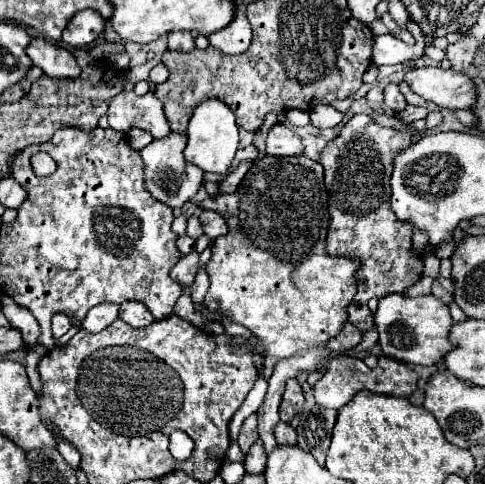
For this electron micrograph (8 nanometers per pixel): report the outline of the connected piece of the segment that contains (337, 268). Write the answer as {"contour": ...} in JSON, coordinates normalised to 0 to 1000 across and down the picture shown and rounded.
{"contour":[[[555,320],[530,324],[522,349],[513,349],[485,399],[431,407],[419,415],[419,428],[460,444],[472,465],[472,481],[443,494],[439,531],[423,548],[435,585],[423,634],[456,659],[509,676],[542,713],[542,779],[555,783],[575,746],[596,742],[625,721],[674,717],[715,663],[715,634],[736,597],[728,564],[736,560],[740,539],[670,523],[678,436],[662,337],[625,320],[588,329]]]}

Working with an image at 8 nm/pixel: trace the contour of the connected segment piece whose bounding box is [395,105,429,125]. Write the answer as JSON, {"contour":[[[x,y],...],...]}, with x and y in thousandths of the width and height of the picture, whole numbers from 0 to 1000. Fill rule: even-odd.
{"contour":[[[839,217],[827,233],[814,233],[814,246],[823,246],[823,250],[827,250],[827,254],[835,254],[835,258],[843,258],[843,254],[852,254],[852,250],[860,250],[860,246],[876,246],[876,238],[880,238],[880,233],[885,233],[880,225]]]}

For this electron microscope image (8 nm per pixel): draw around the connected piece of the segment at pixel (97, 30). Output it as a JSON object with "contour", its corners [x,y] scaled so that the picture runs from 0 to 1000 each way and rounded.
{"contour":[[[163,23],[130,60],[126,85],[146,97],[179,97],[212,68],[216,43],[196,23]]]}

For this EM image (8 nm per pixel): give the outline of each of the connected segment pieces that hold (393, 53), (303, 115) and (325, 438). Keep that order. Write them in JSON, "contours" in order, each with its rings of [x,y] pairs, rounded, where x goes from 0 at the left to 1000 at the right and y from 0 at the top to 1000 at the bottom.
{"contours":[[[[781,72],[769,81],[769,130],[773,134],[814,134],[852,130],[872,114],[872,93],[835,93],[810,72]]],[[[600,225],[592,233],[592,254],[604,258],[604,262],[629,262],[637,254],[637,233],[633,229],[612,229],[612,225]]],[[[649,837],[637,849],[621,849],[604,874],[612,890],[612,924],[641,936],[662,965],[670,965],[691,862],[695,862],[691,849]]]]}

